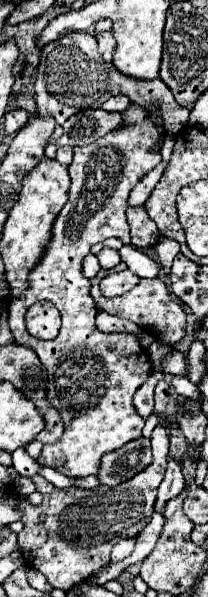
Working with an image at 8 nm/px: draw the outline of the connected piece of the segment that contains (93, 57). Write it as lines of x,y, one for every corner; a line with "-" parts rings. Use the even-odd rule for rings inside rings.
74,33
74,35
64,35
60,39
60,47
54,47
58,43
52,43
42,49
40,53
40,63
36,67
36,109
40,115
52,115
56,119
56,131
52,133
50,141
58,139
62,135
62,123
78,113
80,109
88,107
102,107
104,101
110,97
124,93
132,99
132,103
138,105
152,105
158,99
162,101
162,119
164,119
164,129
174,135
184,125
188,123
190,111
186,107
180,107
170,89
164,85
164,81
158,77
154,81
146,79
132,79
128,75
120,75
120,71
114,71
112,63
106,63
102,55
98,53
98,43
96,37
90,33

